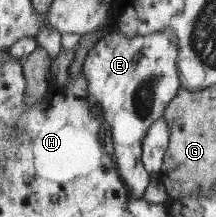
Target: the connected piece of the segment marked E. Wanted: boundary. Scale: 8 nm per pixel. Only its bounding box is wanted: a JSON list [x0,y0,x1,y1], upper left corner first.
[82,27,182,200]

